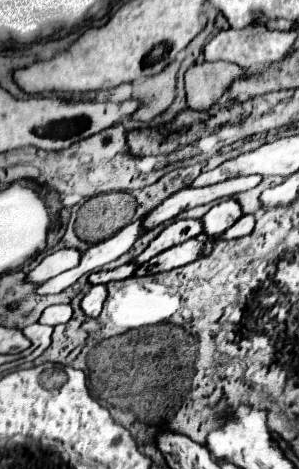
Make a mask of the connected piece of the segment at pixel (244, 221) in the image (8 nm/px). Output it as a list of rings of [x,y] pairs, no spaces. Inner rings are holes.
[[[244,214],[232,228],[228,228],[220,238],[226,238],[226,240],[232,240],[232,238],[240,238],[240,236],[246,236],[254,230],[254,224],[256,224],[256,216],[254,214]]]

